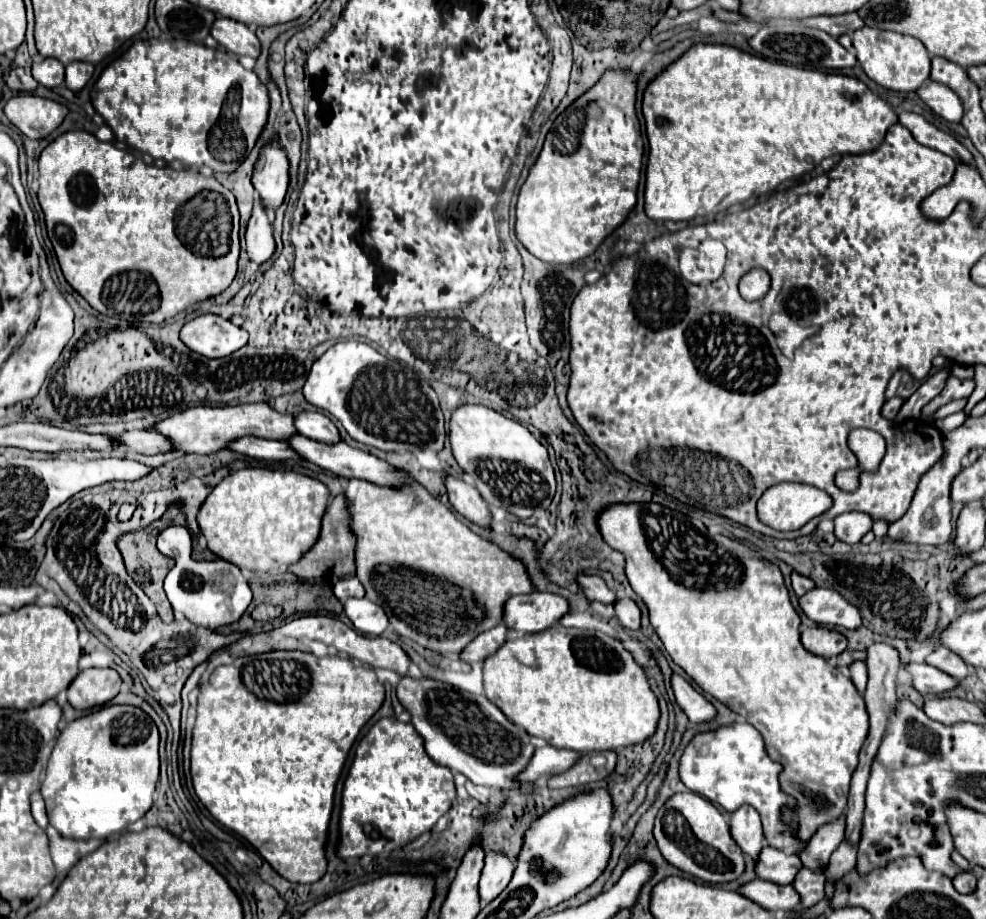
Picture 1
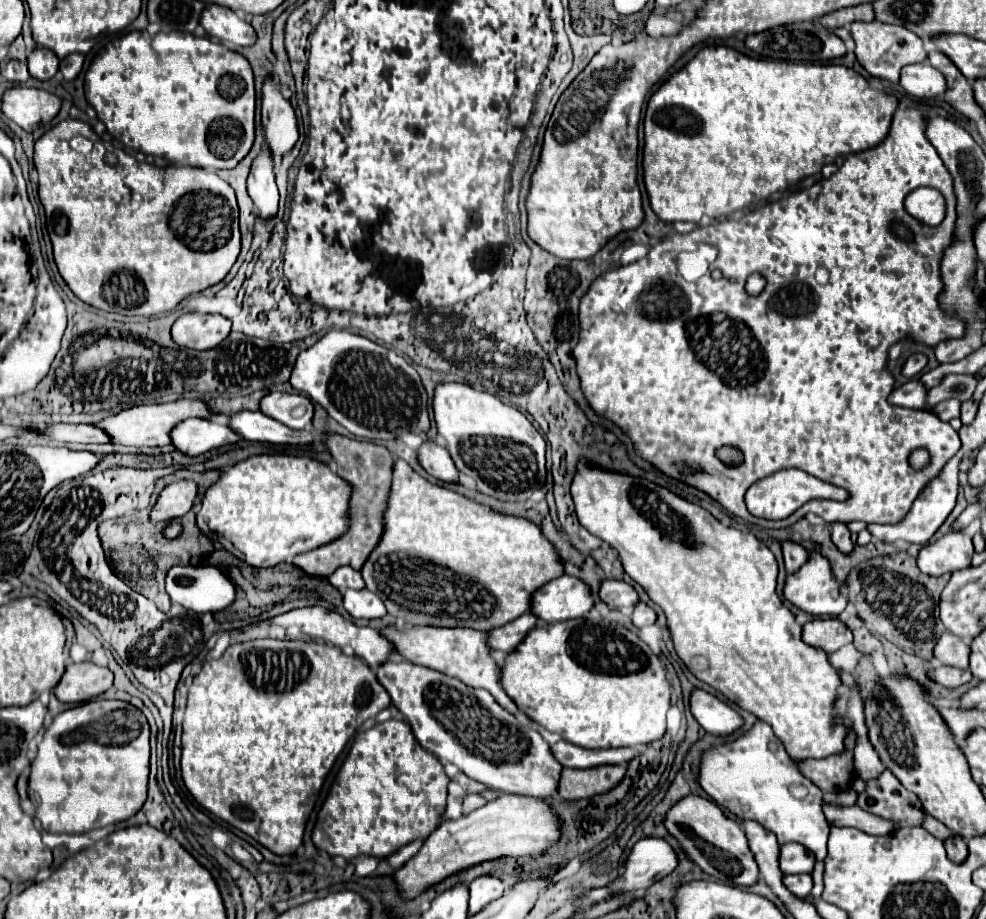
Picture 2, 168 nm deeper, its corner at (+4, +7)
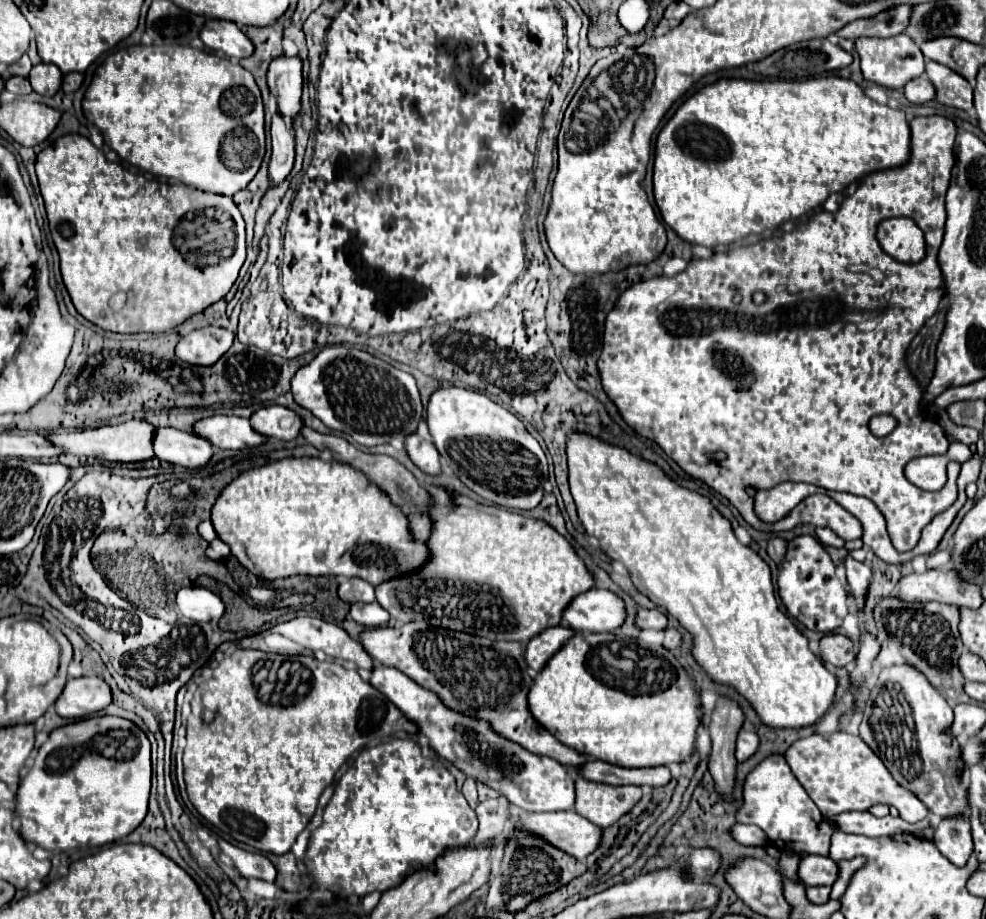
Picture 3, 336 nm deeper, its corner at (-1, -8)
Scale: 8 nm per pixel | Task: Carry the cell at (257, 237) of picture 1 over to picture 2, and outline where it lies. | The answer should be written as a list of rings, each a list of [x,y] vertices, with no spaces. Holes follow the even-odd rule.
[[[261,150],[261,154],[255,158],[251,166],[247,192],[255,204],[259,220],[271,220],[277,216],[279,192],[277,192],[275,176],[273,176],[273,158],[267,150]]]

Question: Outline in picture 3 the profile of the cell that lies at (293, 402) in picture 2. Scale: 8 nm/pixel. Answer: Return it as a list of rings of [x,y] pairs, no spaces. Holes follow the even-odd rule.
[[[268,405],[268,407],[260,407],[250,415],[250,425],[254,431],[258,431],[264,437],[292,441],[294,437],[300,435],[300,427],[304,423],[294,411],[286,407]]]

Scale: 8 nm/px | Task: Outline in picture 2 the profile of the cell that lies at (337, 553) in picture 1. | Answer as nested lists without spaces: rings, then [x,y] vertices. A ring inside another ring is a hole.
[[[327,434],[327,448],[331,456],[335,456],[337,462],[337,474],[345,478],[345,482],[351,486],[351,502],[349,502],[349,528],[343,536],[337,540],[323,544],[317,550],[309,550],[301,556],[293,558],[293,564],[307,574],[313,576],[331,576],[339,566],[351,566],[359,570],[371,550],[377,546],[383,524],[381,524],[381,510],[385,508],[385,498],[389,494],[389,484],[391,484],[391,466],[393,466],[393,456],[387,448],[375,446],[371,442],[359,442],[359,440],[349,440],[339,434]],[[375,470],[377,474],[371,474]]]

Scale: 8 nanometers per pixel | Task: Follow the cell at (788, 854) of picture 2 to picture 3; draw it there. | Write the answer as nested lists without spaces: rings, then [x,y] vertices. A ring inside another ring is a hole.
[[[806,855],[800,859],[800,869],[798,869],[800,879],[810,887],[810,885],[832,885],[838,879],[838,865],[822,855]]]

